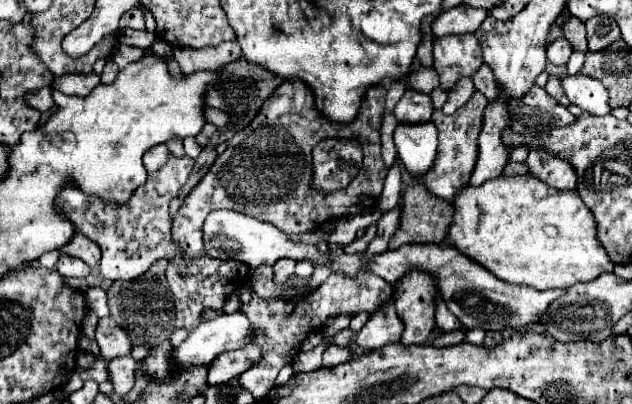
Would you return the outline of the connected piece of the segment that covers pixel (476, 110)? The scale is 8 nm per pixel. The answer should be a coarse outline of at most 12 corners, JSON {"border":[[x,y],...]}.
{"border":[[474,91],[454,115],[434,111],[438,159],[422,177],[450,201],[468,185],[488,99]]}

